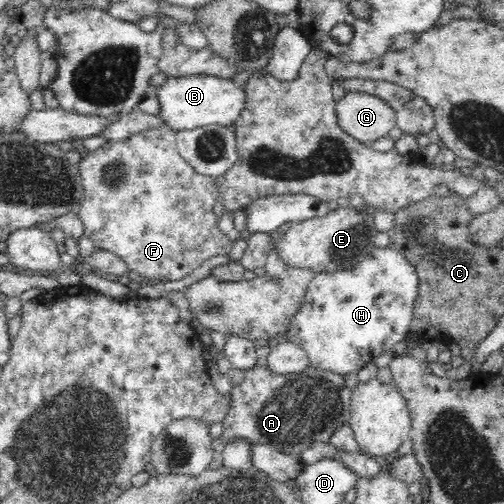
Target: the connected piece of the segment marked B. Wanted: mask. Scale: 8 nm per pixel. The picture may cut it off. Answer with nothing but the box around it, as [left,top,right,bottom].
[157,74,247,131]

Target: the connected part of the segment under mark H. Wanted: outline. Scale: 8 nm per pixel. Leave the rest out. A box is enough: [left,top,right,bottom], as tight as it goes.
[286,246,419,376]

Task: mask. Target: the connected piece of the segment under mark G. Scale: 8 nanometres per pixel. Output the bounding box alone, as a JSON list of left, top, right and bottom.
[336,92,397,144]

